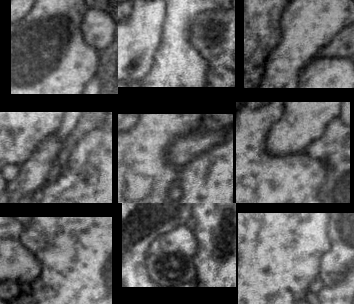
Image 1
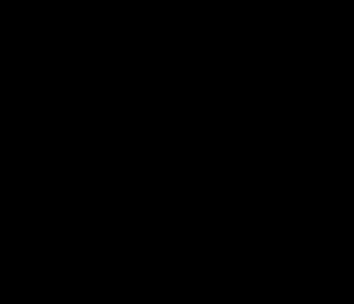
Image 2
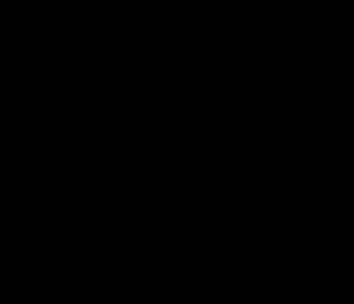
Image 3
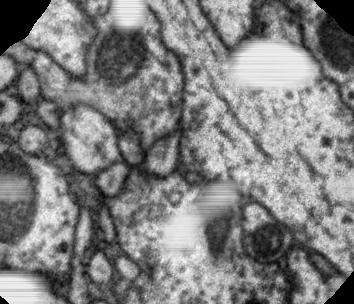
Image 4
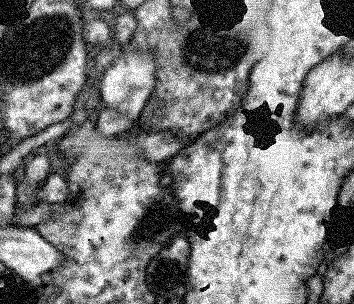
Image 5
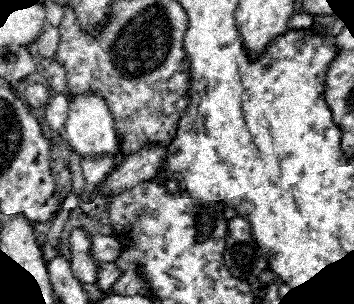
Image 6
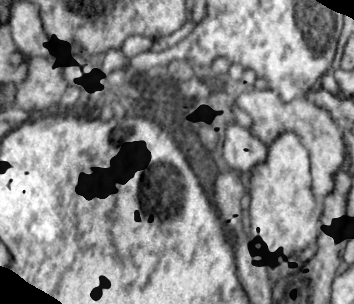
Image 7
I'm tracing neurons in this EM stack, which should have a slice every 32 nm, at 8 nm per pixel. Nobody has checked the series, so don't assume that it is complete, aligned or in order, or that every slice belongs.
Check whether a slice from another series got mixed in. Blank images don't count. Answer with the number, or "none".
7

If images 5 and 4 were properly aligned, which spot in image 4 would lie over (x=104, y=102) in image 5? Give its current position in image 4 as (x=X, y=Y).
(x=92, y=176)

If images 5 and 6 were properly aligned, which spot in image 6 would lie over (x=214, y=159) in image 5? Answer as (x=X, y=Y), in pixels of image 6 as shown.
(x=202, y=139)

